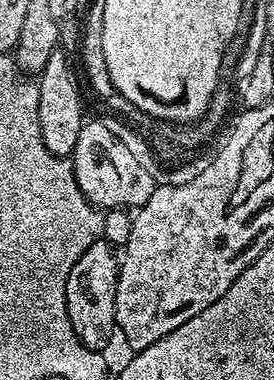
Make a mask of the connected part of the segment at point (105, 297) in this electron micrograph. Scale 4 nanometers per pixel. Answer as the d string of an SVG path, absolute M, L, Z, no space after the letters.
M97 241L74 261L74 269L66 277L66 309L70 317L70 325L82 341L91 351L100 353L104 346L111 341L116 331L116 310L114 309L114 297L116 296L116 278L120 275L118 255L114 252L113 244Z

